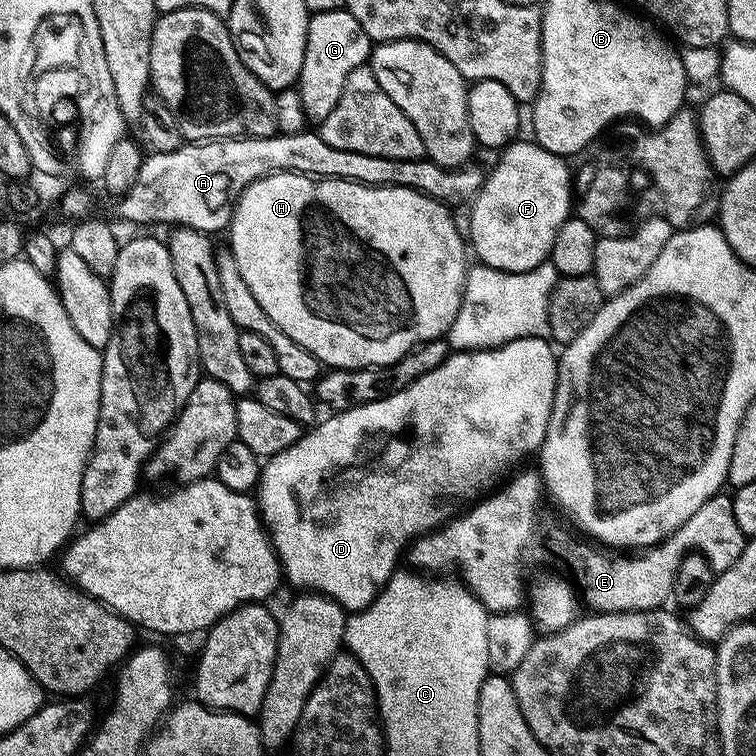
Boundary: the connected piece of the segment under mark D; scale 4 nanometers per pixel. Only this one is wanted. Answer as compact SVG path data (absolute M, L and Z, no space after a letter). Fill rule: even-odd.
M538 336L512 340L500 348L486 348L482 352L456 350L442 362L442 366L430 370L430 374L422 374L422 378L406 386L406 390L398 390L398 394L390 394L378 402L366 402L345 412L329 415L329 420L322 421L317 428L309 427L304 436L298 438L298 442L294 442L294 446L282 450L282 454L267 457L260 469L260 483L255 489L254 499L260 509L260 518L272 538L272 548L280 560L283 579L287 583L289 580L298 588L296 590L307 590L309 593L332 597L349 613L361 612L366 606L370 606L393 572L397 571L399 564L396 563L399 560L401 563L402 553L417 536L447 524L461 510L489 495L517 467L515 464L519 460L526 459L531 452L532 455L539 453L546 438L550 410L554 406L557 363L557 349L547 339Z

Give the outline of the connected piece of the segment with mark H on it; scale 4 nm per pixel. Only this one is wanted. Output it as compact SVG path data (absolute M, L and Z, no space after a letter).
M273 172L270 176L254 181L240 196L240 201L232 212L232 222L226 229L226 237L232 243L229 244L230 250L234 254L234 262L238 262L242 282L250 290L250 294L258 298L258 306L262 306L270 319L283 332L290 334L290 338L294 338L298 346L310 350L310 354L314 354L314 358L318 358L321 365L329 369L369 368L398 362L398 358L402 358L418 345L441 339L454 322L458 306L462 306L464 283L470 267L470 252L466 247L465 237L462 232L460 237L456 220L451 214L453 213L446 204L406 186L374 186L359 184L353 180L303 176L300 172Z

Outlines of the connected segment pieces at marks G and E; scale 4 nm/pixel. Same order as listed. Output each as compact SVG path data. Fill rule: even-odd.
M347 8L313 12L309 15L306 54L302 58L298 91L302 98L302 110L306 110L308 119L313 125L319 126L333 112L334 106L338 106L338 98L342 98L342 86L346 86L346 78L350 78L350 70L365 67L369 63L373 47L374 41L368 37L366 30L362 30L358 18L354 18L354 14L350 14Z
M728 494L712 496L702 506L698 506L698 510L694 510L692 517L677 532L666 537L656 547L635 554L621 554L597 546L581 538L575 531L572 532L564 528L554 529L548 548L572 571L571 579L578 589L579 599L583 603L585 600L593 613L648 612L651 608L664 608L669 603L674 578L684 556L690 552L699 552L710 562L713 573L719 574L738 562L738 554L742 554L746 539L744 532L738 530L732 498Z

